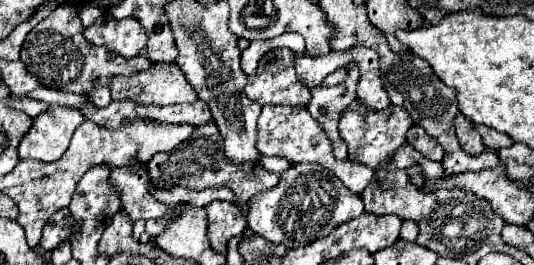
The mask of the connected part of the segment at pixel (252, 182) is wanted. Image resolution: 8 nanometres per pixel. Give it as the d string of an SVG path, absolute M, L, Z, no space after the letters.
M210 120L210 124L194 128L192 136L188 140L184 140L182 144L178 144L178 148L174 148L174 152L154 156L154 160L150 160L150 164L148 164L148 176L150 176L150 182L154 182L158 188L186 186L190 190L204 190L204 188L212 188L212 186L226 186L238 196L238 205L242 207L241 211L245 216L248 212L246 206L248 198L258 192L274 188L274 184L278 184L278 180L280 180L278 174L264 170L258 162L254 162L254 164L230 162L224 154L224 140L222 140L222 134L218 132L214 120Z

